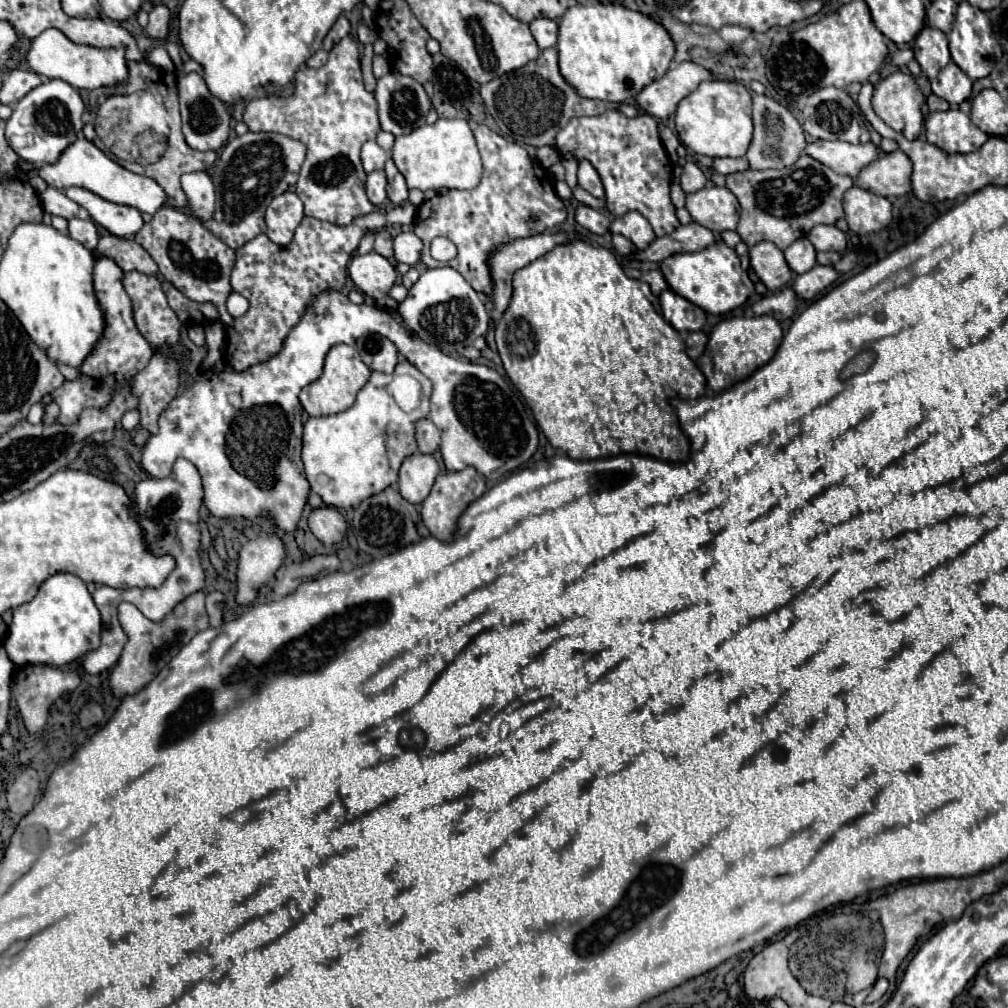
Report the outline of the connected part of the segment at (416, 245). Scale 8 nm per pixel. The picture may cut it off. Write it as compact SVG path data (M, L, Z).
M401 232L395 238L395 260L415 266L421 258L421 248L423 248L423 242L413 232Z

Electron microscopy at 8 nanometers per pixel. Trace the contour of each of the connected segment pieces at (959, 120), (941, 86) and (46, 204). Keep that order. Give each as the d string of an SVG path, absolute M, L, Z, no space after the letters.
M947 110L931 112L927 116L925 138L949 154L967 154L981 148L989 136L971 122L969 114L961 110Z
M949 62L939 76L931 80L931 90L949 104L961 104L971 96L971 80L955 62Z
M47 188L45 192L39 194L39 198L41 198L41 204L43 204L43 210L53 214L53 216L63 216L63 218L71 220L79 212L79 206L57 188Z

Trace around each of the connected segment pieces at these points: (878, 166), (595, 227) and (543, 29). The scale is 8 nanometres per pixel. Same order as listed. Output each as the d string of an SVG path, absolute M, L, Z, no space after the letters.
M895 150L873 162L857 176L857 186L883 198L905 196L911 192L911 160L905 152Z
M579 206L575 212L575 220L593 234L605 234L611 226L611 220L603 212L593 210L589 206Z
M537 18L531 24L531 34L541 50L547 50L557 44L557 22L549 18Z

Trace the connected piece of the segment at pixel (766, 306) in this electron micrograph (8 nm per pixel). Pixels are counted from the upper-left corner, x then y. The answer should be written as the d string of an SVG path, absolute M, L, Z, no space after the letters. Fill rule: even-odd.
M783 288L783 290L777 290L773 294L767 294L763 296L761 300L755 300L751 304L751 310L761 316L761 314L767 314L767 316L773 316L775 320L787 320L793 316L795 308L797 308L797 298L793 294L791 288Z

